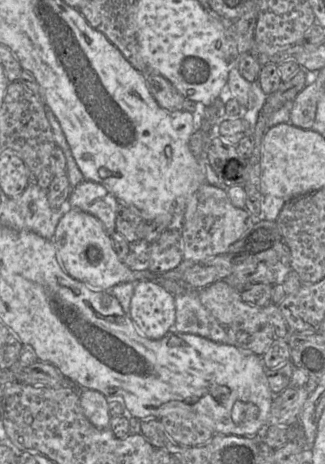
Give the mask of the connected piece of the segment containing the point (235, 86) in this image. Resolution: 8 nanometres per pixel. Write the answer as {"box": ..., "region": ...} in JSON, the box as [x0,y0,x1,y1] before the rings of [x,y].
{"box":[227,57,267,136],"region":[[[231,57],[227,85],[232,97],[240,104],[240,117],[248,123],[248,136],[252,136],[267,95],[263,92],[258,79],[249,82],[240,74],[239,63],[240,58]]]}

